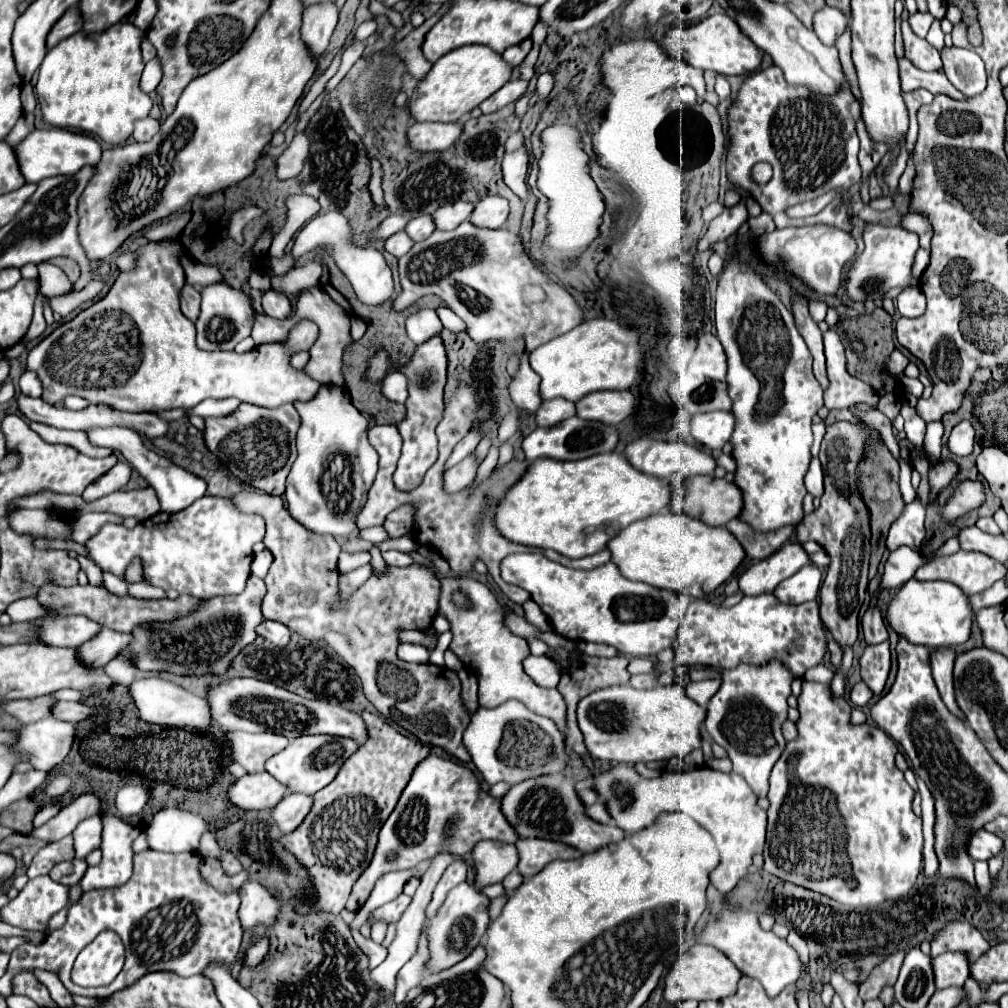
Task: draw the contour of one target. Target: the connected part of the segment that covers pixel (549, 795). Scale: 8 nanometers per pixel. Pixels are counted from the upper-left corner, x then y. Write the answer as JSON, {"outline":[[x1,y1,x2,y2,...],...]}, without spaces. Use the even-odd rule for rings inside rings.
{"outline":[[566,746,568,764,564,772,556,772,552,776,538,776,532,780,522,780,522,784,510,786,510,790,502,796,502,814,508,824,516,830,520,838,544,838,554,842,564,842,580,852,598,850,612,842,624,838,624,832,616,826,600,824,586,816,586,806,582,804,580,796,576,794,576,782,592,778,592,770,584,764,584,760]]}

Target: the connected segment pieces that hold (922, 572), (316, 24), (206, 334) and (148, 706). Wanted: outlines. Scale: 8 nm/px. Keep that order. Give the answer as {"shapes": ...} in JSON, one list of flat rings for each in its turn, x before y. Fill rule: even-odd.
{"shapes":[[[958,550,952,556,928,562,914,574,916,580,946,580,956,584,966,596,988,590,1006,574,1006,566,980,552]],[[312,4,312,8,304,8,304,24,302,24,302,40,308,44,308,48,314,52,314,56,320,56,338,22,338,8,336,4]],[[216,282,216,284,204,286,200,290,200,296,202,296,200,316,194,322,198,348,202,348,202,350,234,350,234,346,240,340,250,336,256,312,252,306,252,298,246,292,232,288,226,282]],[[158,678,138,680,138,682,130,684,130,694,140,710,140,718,146,722,178,726,178,728,194,728,194,730,208,730,214,724,208,702,204,698,198,698,198,696,182,690,180,686,178,686,178,690,174,690,172,682,162,682]]]}

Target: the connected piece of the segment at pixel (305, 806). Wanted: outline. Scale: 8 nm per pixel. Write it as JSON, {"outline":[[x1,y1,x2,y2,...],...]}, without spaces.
{"outline":[[288,794,284,796,284,800,280,800,280,804,276,804,276,808,270,810,270,814,282,832,292,832,306,818,310,808,312,796]]}

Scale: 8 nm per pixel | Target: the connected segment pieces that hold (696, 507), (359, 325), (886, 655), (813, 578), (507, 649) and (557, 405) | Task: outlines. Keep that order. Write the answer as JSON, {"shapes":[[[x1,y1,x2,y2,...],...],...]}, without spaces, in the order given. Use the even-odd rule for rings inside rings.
{"shapes":[[[672,476,672,502,670,508,672,512,686,512,688,516,700,518,704,524,710,526,724,526,732,518,736,518,742,510,742,492,736,488,732,482,726,482,724,478,714,478,714,476,692,476,688,480,680,476]],[[357,316,351,317,351,336,354,341,358,341,362,336,364,336,366,328,368,328,368,326,366,326,364,320,360,320]],[[890,642,867,646,859,660,861,679,874,694,882,694,891,667]],[[806,564,794,576,780,582,772,594,784,604,802,604,808,600,816,600,820,584,822,584,820,570,814,564]],[[466,574,464,576,442,576,440,578,440,608,436,610,436,614,444,616,450,622,452,642,450,642,448,648,478,678,478,704,484,706,484,708,494,708,494,706,498,706,506,700,518,700,530,712,536,712,540,716,550,718,560,728,560,732,564,732,564,738,566,738,566,704,564,704,558,690,540,688,524,672,522,660,528,658,530,648,528,648,526,640,514,636,506,628,506,624,504,624,506,612,508,612,508,608,500,606,496,596,482,582,478,582,478,580,474,580],[454,590,464,590,470,596,472,608,468,612,458,610,456,606,452,608,450,598,452,598]],[[560,398,546,400,546,402,542,402,542,406,536,412,536,426,542,426,542,428,554,426,554,424,558,424,574,414,576,414,576,408,572,402,560,400]]]}

